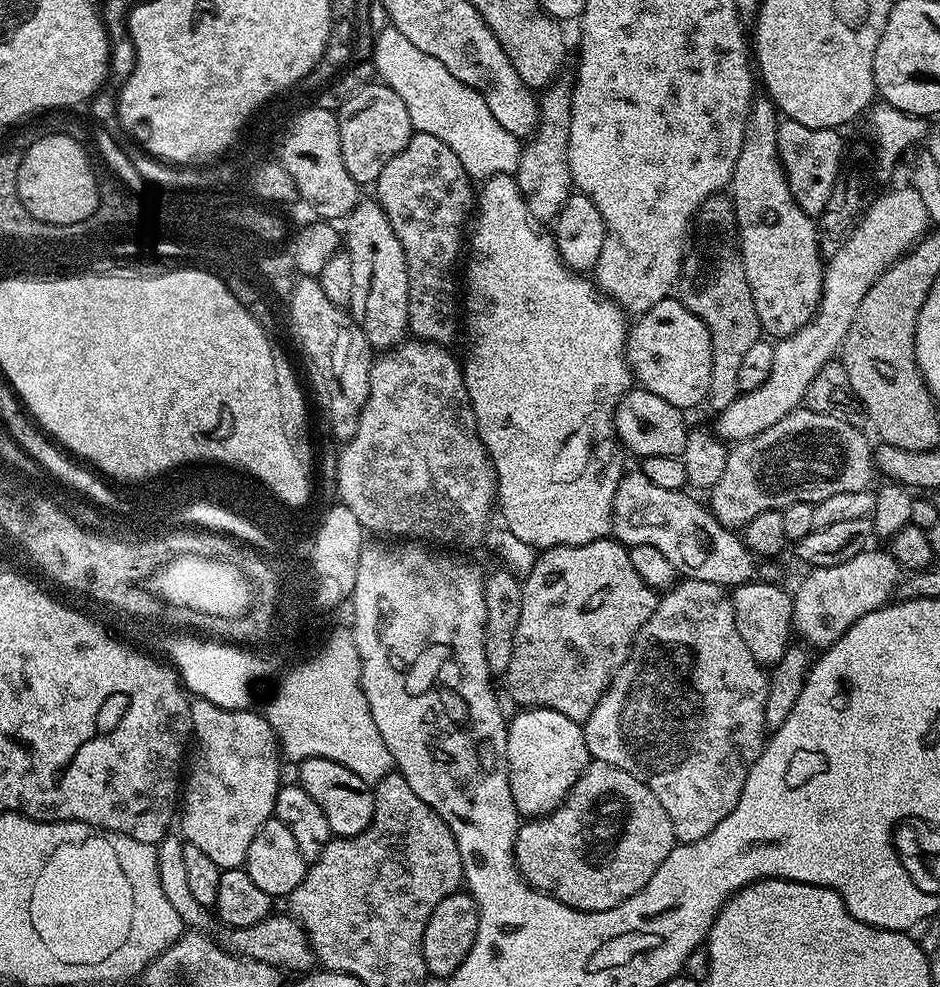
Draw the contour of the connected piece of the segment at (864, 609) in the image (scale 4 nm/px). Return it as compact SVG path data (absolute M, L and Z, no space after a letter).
M865 550L862 554L854 554L850 562L842 562L839 566L822 566L805 571L804 581L797 586L796 592L792 596L792 627L797 637L801 636L803 643L809 649L823 650L830 647L858 618L862 618L866 613L872 612L876 608L882 608L893 599L897 584L902 579L902 569L900 564L888 551L872 552Z

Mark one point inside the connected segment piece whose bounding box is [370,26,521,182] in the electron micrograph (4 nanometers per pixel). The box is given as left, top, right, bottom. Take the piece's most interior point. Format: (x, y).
(438, 104)

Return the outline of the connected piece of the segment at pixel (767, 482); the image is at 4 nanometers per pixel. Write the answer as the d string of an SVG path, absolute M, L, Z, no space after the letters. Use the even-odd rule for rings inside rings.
M801 406L796 411L786 414L782 422L774 422L770 430L762 430L762 434L733 443L726 458L726 470L722 473L722 479L710 489L712 515L720 523L736 530L750 523L758 514L779 512L794 502L815 506L822 502L822 498L846 494L846 490L868 488L872 476L874 477L873 445L868 444L867 438L860 431L857 425L842 418L818 414L806 406Z

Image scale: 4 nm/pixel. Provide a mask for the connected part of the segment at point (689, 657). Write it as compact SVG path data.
M681 579L679 583L667 589L659 597L654 614L646 618L642 630L638 630L636 640L632 644L626 662L618 670L618 674L610 682L610 686L602 694L598 706L594 706L594 714L583 721L584 737L588 747L588 755L592 760L610 762L610 766L618 766L618 770L626 770L626 774L634 774L638 782L645 784L662 802L662 810L670 818L670 826L674 826L677 841L682 844L698 842L698 838L706 838L734 806L738 806L738 798L742 798L742 786L746 786L746 774L750 774L750 766L760 757L760 751L766 743L766 698L769 673L765 665L759 664L746 650L746 642L742 642L742 634L738 634L738 626L734 622L731 595L721 585L714 582L698 582Z

